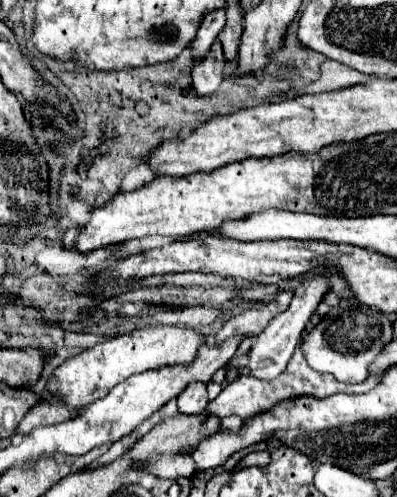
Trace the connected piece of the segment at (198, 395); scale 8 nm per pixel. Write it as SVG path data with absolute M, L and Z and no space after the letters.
M201 382L189 384L189 388L185 388L185 392L181 392L177 402L179 402L181 414L201 414L209 402L205 384L201 384Z

